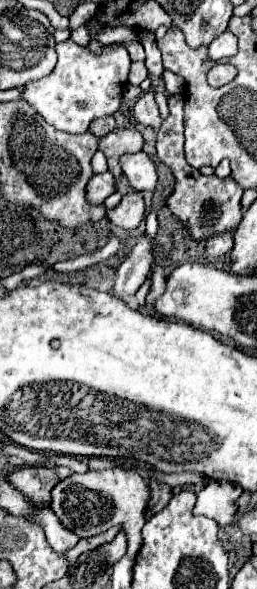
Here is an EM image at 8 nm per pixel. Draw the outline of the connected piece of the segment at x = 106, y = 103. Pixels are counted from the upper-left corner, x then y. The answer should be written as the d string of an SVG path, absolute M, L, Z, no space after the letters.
M72 40L56 44L58 64L48 78L24 86L24 100L30 102L56 130L82 134L90 122L104 116L114 116L120 108L122 94L128 86L130 56L126 48L108 48L104 56L94 56Z

